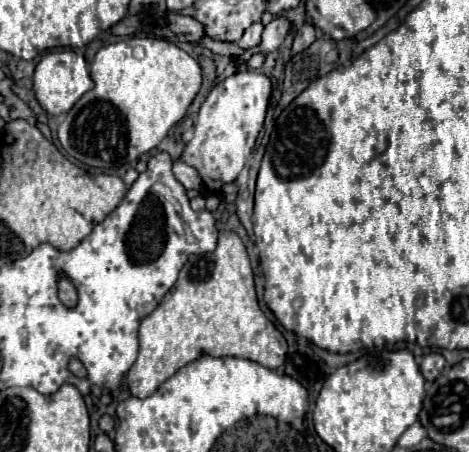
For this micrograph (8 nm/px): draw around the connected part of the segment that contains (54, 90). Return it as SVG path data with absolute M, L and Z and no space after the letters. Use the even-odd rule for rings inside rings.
M50 52L50 54L42 56L42 60L34 68L32 80L34 80L36 100L52 116L68 112L84 92L94 88L94 82L88 72L88 64L86 64L84 56L80 56L76 52Z

